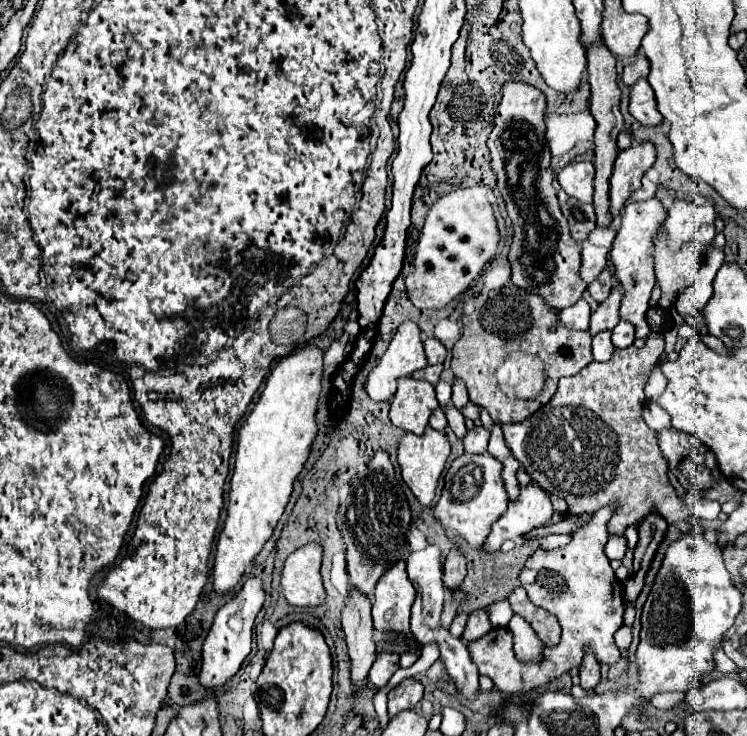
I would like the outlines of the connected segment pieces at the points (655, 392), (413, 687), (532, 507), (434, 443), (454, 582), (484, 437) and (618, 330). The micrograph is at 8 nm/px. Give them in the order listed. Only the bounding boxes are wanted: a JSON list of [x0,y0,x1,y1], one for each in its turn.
[[644,365,668,401],[388,679,424,717],[484,481,552,553],[398,427,450,505],[444,549,466,591],[464,427,488,455],[612,321,634,349]]

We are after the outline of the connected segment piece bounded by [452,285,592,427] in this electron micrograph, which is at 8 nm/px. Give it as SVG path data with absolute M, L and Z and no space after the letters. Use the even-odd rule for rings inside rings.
M508 285L500 291L484 291L476 297L478 307L472 315L462 319L462 337L454 345L454 359L452 359L452 373L456 379L466 383L470 401L476 405L486 407L490 417L496 425L506 425L514 421L526 421L532 413L544 407L558 385L558 379L570 377L578 373L592 361L590 353L590 335L588 331L570 331L562 327L556 319L556 311L548 309L538 295L530 295L514 285ZM508 353L532 353L544 361L546 383L544 393L530 401L520 401L516 397L506 397L502 389L496 385L496 369L500 361L508 357Z

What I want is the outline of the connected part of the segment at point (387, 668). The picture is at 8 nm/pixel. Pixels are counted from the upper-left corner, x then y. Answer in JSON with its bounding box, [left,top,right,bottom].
[368,651,400,689]

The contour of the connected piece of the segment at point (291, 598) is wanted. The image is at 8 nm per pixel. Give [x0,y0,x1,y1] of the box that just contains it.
[282,541,326,607]

